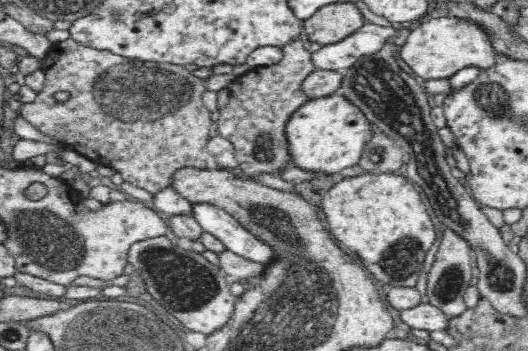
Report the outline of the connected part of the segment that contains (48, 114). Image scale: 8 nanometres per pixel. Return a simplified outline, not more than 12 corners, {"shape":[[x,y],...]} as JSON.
{"shape":[[69,38],[20,115],[149,191],[205,169],[203,79]]}

